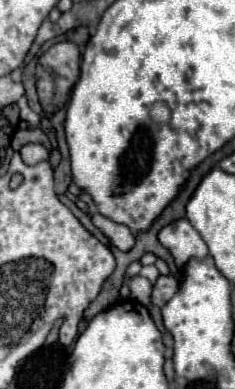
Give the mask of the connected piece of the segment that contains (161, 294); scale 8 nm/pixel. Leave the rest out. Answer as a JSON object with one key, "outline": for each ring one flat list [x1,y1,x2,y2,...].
{"outline":[[159,276,157,282,155,282,155,286,153,286,151,304,159,306,159,308,165,306,175,296,177,288,179,288,179,284,177,284,177,280,173,276]]}

